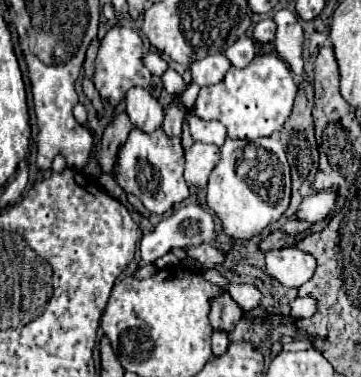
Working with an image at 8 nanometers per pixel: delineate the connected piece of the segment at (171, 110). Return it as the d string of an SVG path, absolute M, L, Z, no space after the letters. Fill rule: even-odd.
M173 99L173 103L165 111L165 121L163 121L163 131L169 137L179 137L181 139L181 125L185 117L185 107L179 99Z

